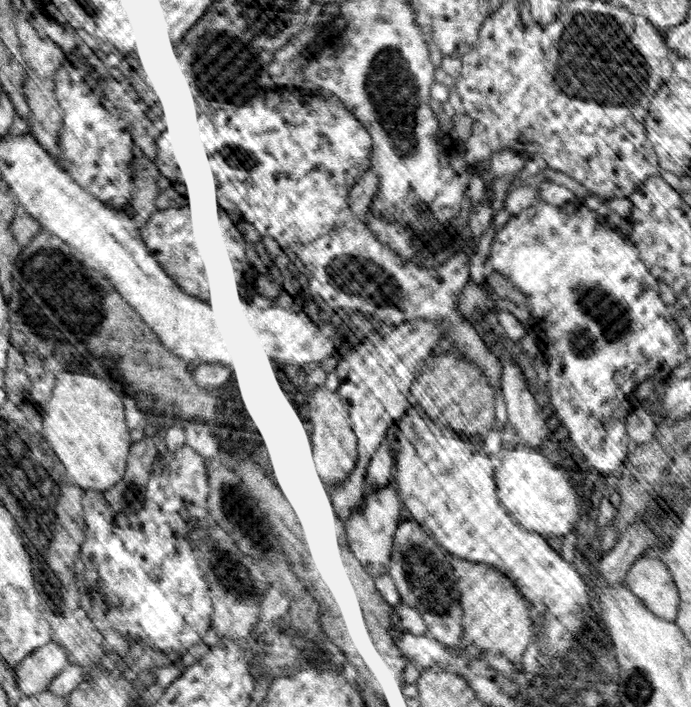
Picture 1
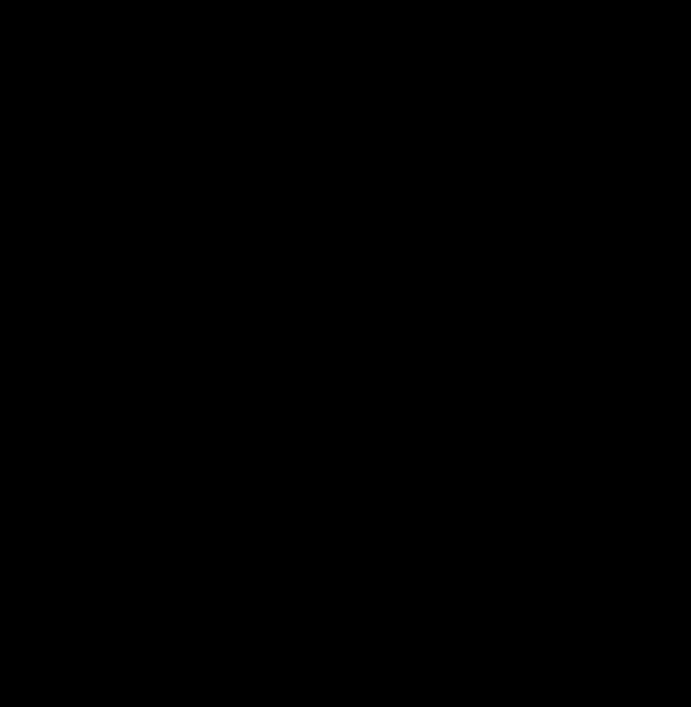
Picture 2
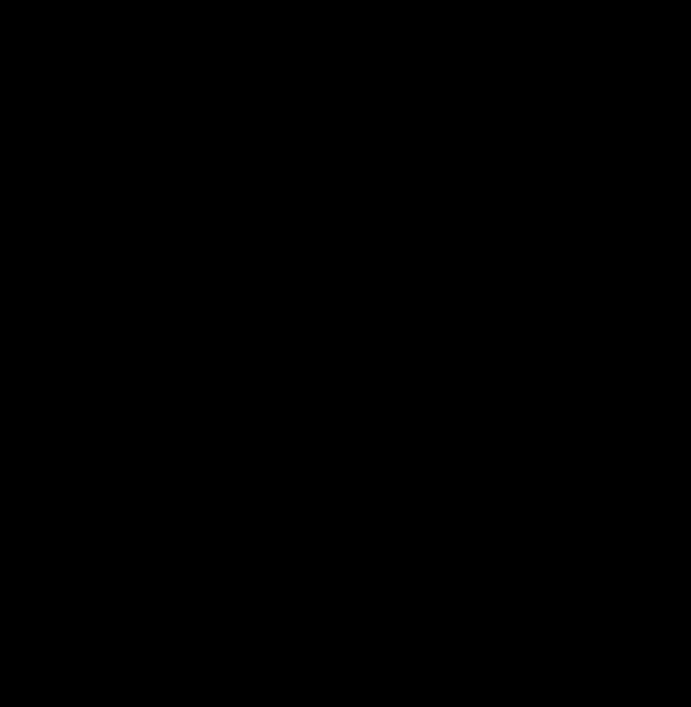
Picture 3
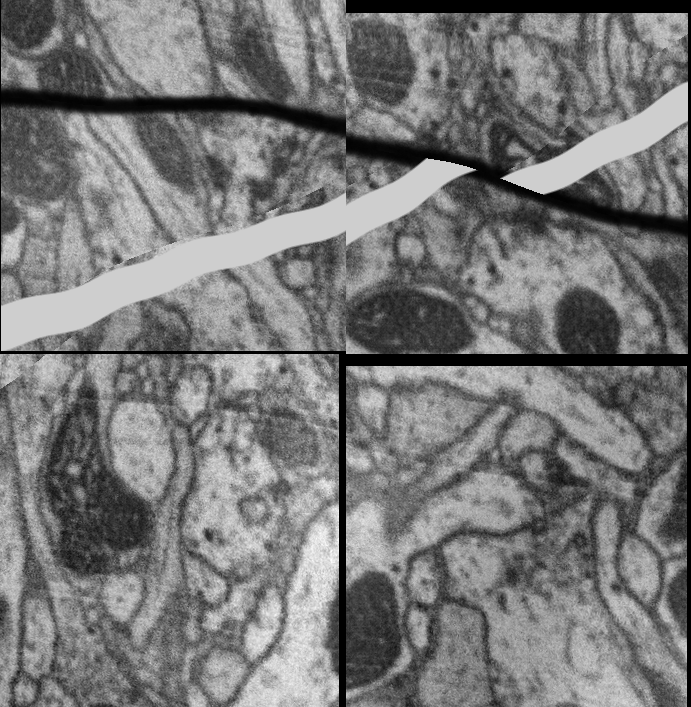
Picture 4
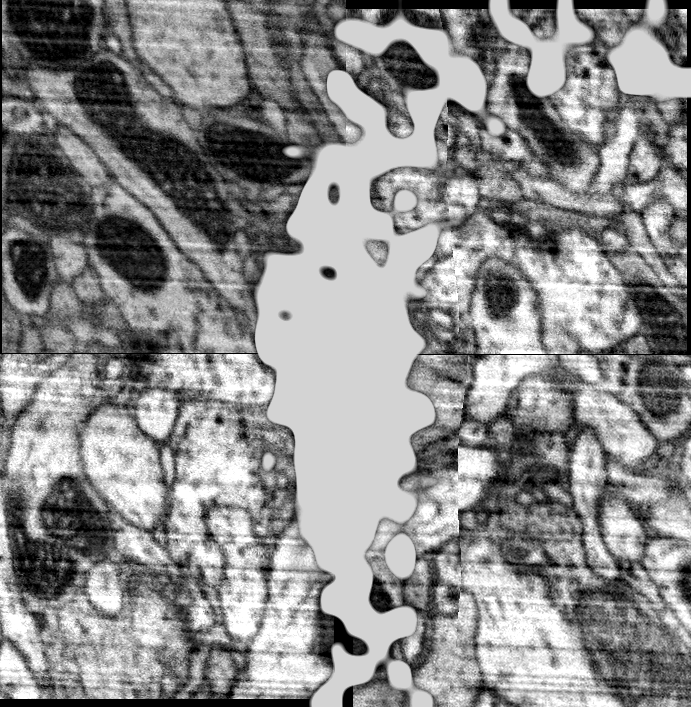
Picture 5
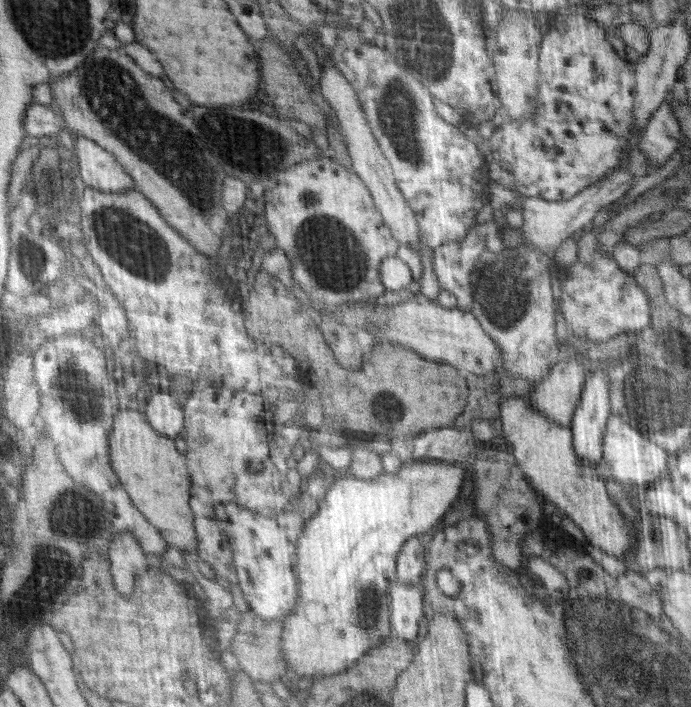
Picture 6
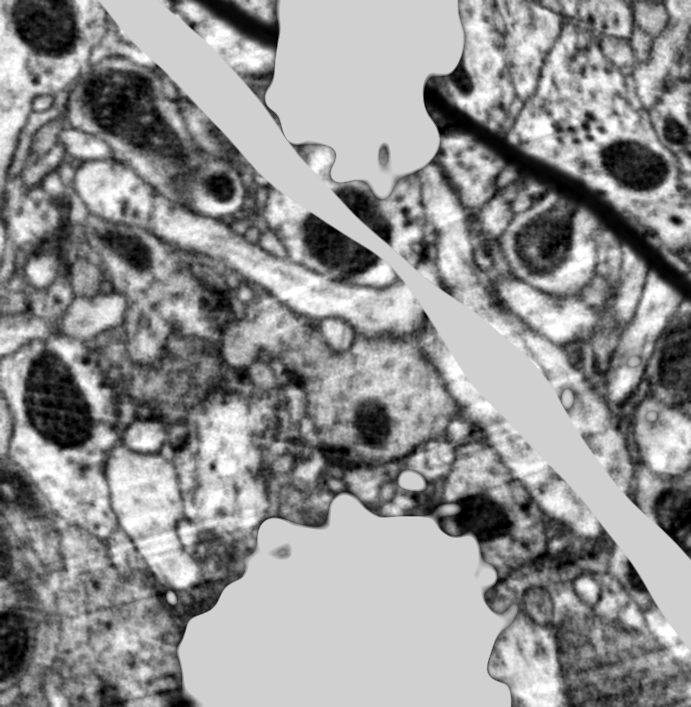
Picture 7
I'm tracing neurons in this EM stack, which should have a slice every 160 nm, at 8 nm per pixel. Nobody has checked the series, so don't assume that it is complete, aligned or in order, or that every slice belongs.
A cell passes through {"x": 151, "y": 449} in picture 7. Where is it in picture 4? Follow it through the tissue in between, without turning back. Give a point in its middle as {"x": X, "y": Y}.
{"x": 191, "y": 394}

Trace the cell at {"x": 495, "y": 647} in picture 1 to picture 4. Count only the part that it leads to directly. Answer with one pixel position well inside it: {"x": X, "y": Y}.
{"x": 454, "y": 687}

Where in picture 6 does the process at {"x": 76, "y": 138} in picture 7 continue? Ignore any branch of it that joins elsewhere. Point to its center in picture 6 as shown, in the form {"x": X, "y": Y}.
{"x": 40, "y": 121}

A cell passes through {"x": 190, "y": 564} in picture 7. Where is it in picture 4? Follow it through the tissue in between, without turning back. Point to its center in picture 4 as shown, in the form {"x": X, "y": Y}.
{"x": 142, "y": 446}

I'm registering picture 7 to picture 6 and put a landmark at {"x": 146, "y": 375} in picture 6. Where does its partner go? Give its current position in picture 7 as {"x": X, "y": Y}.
{"x": 129, "y": 388}

